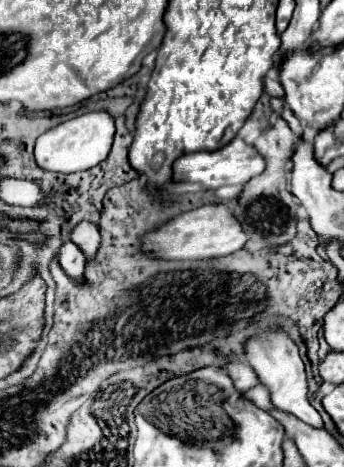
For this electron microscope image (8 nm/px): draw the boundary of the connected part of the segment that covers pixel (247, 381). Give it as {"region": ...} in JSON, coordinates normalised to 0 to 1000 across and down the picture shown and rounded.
{"region":[[[674,773],[651,790],[669,803],[669,812],[680,816],[680,824],[686,824],[692,837],[715,837],[715,833],[727,833],[727,829],[738,829],[750,820],[750,807],[715,782],[715,773]]]}

